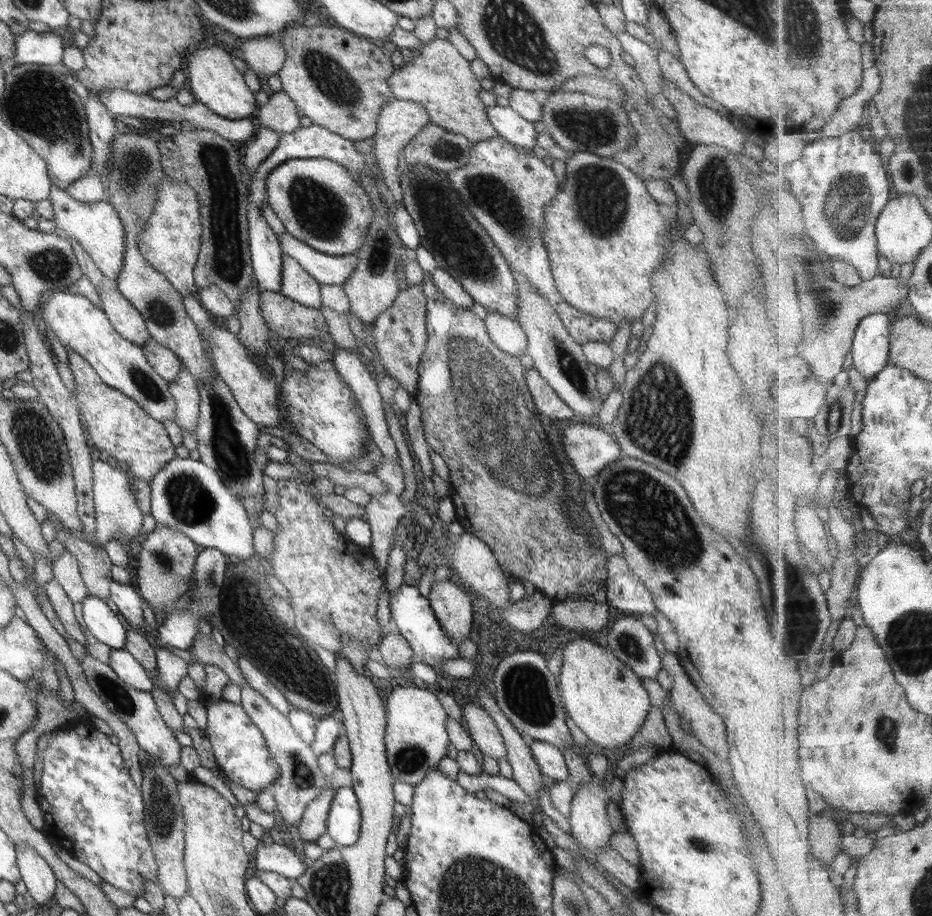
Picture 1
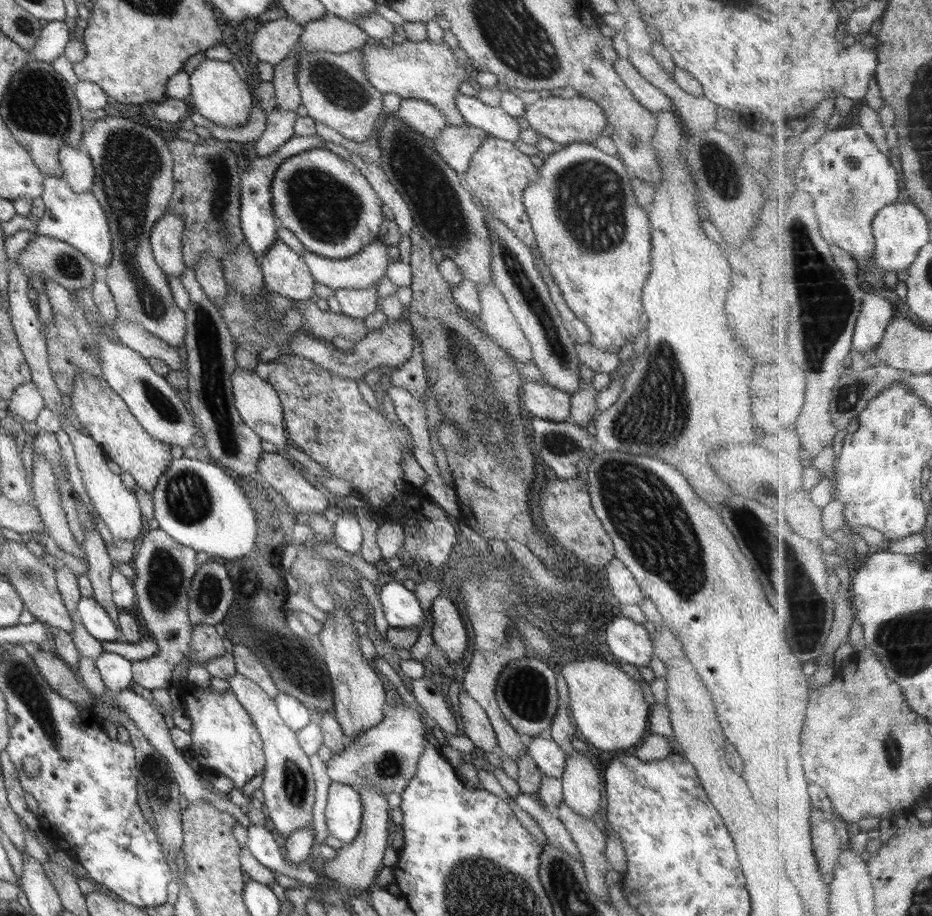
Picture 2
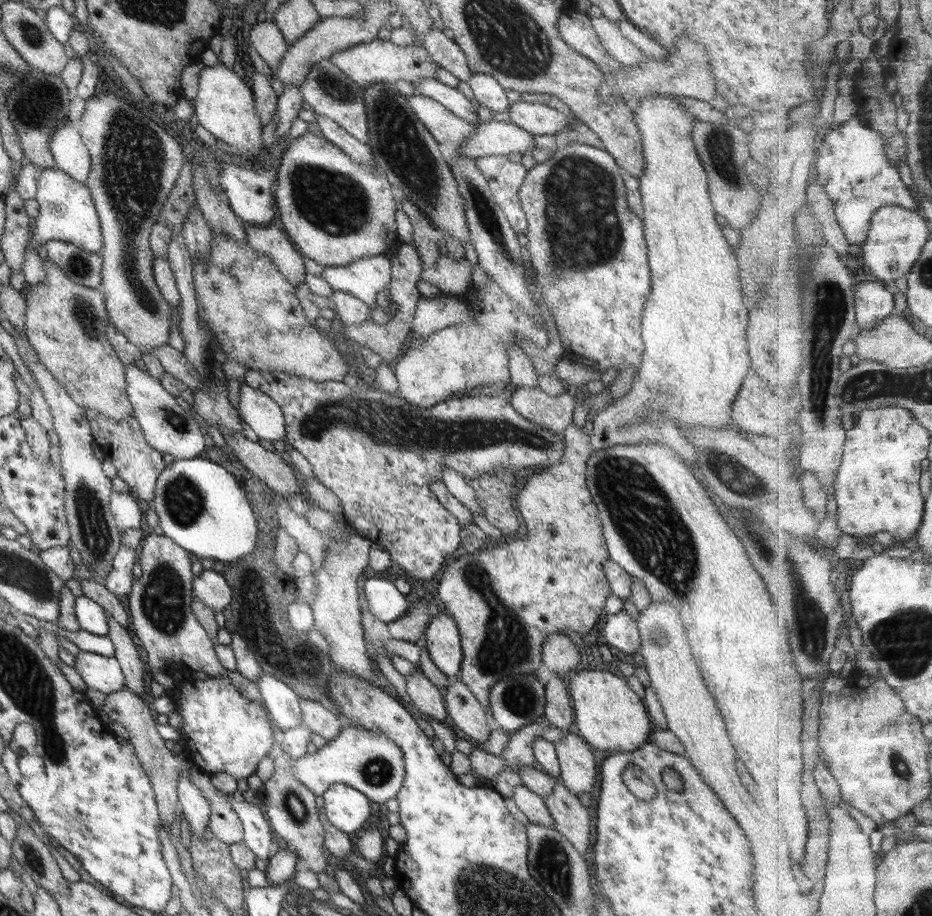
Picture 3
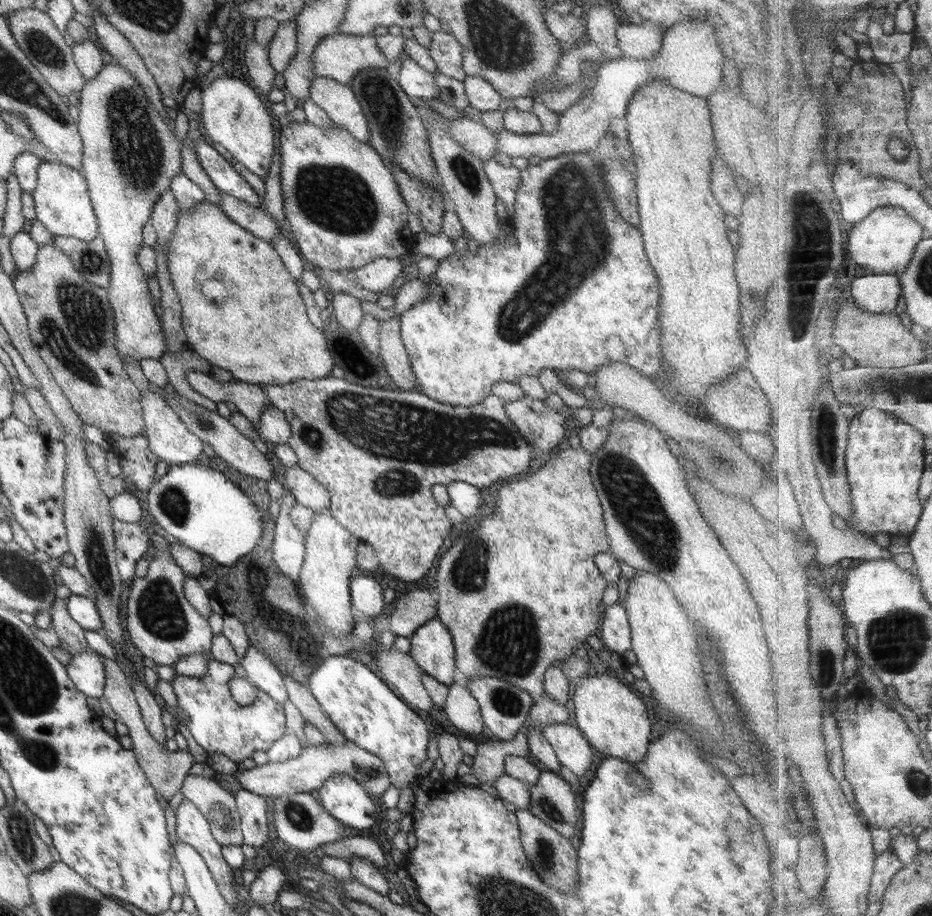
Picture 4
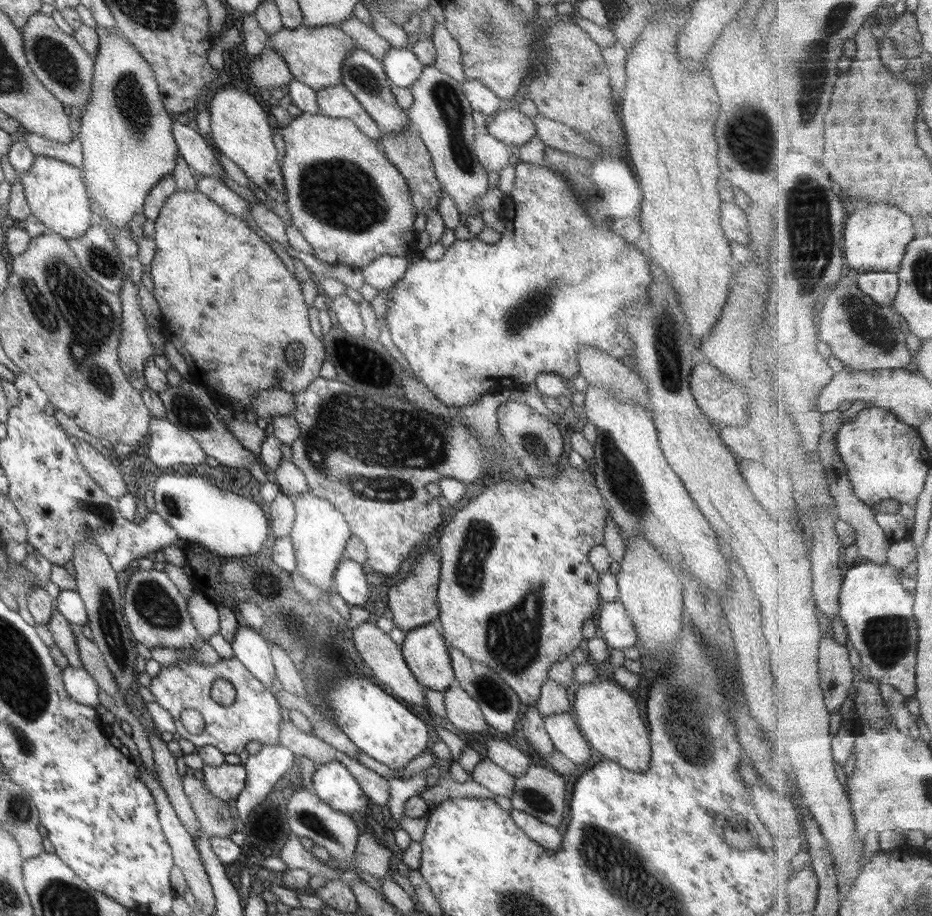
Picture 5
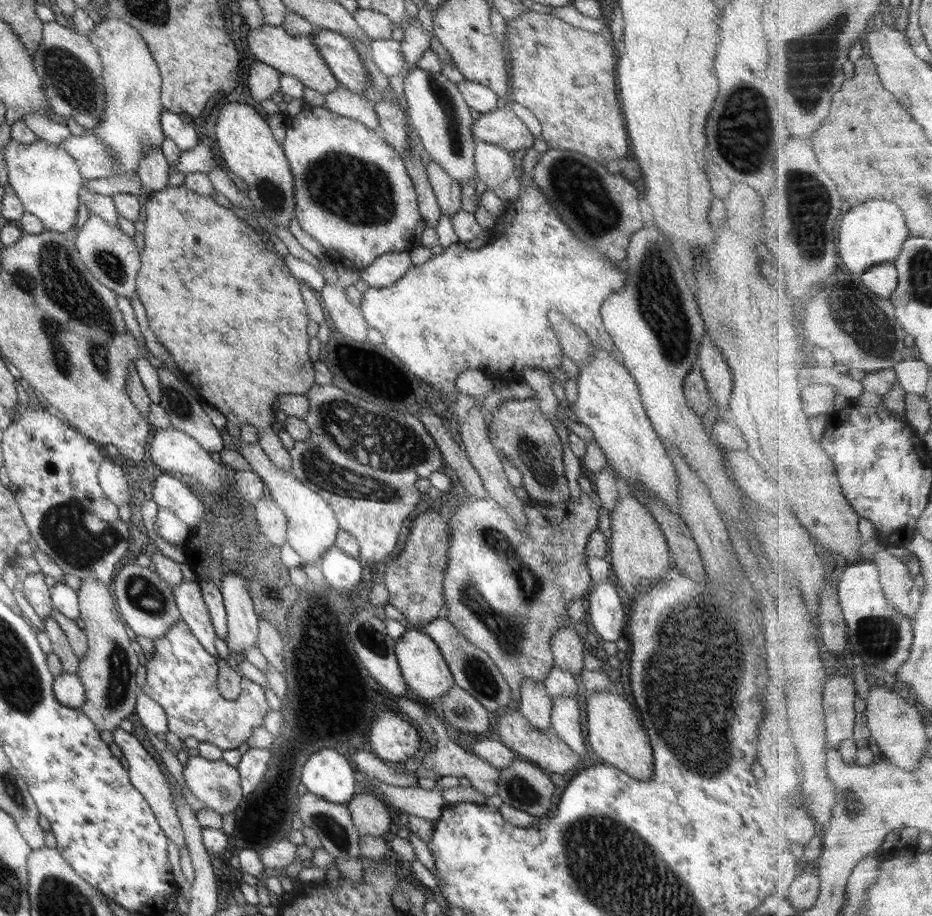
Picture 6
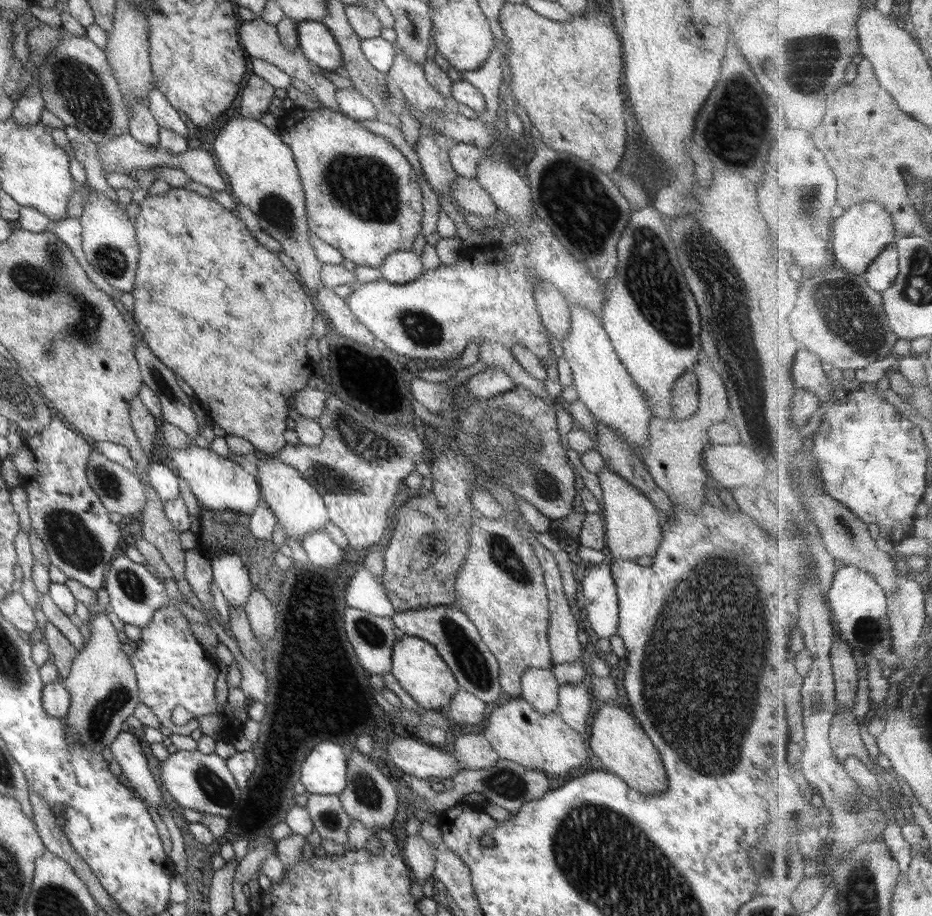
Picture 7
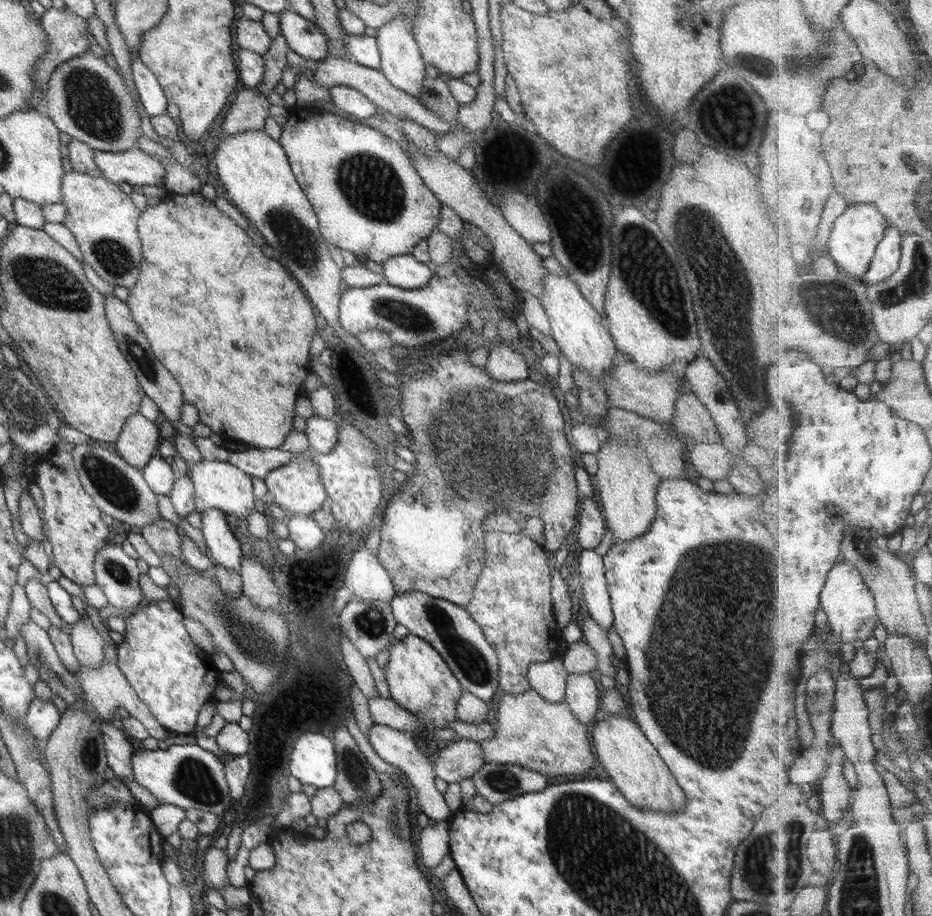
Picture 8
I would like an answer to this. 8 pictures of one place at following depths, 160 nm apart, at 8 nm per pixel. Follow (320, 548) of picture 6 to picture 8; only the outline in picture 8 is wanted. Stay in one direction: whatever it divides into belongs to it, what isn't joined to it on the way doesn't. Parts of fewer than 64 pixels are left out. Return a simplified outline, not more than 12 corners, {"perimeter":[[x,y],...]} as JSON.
{"perimeter":[[291,455],[263,482],[264,505],[309,516],[326,505],[317,465]]}

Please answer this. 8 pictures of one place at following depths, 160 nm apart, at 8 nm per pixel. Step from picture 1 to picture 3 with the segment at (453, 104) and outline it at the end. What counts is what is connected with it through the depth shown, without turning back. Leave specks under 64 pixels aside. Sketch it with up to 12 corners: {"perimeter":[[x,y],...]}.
{"perimeter":[[377,38],[335,52],[332,62],[361,88],[414,87],[439,69],[423,46]]}

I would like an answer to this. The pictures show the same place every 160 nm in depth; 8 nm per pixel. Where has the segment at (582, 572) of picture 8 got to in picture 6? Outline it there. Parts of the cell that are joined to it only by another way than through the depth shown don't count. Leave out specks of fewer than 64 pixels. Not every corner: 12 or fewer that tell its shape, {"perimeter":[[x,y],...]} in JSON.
{"perimeter":[[609,579],[592,586],[586,613],[599,640],[624,637],[625,612]]}

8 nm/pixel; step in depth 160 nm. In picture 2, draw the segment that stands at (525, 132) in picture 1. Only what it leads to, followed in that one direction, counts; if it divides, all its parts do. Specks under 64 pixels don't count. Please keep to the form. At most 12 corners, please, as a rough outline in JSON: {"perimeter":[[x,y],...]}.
{"perimeter":[[459,93],[453,104],[465,125],[509,143],[519,139],[500,106]]}

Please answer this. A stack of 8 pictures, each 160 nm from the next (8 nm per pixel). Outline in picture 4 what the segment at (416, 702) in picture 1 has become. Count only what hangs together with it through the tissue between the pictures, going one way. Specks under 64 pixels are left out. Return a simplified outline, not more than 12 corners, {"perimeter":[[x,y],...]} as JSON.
{"perimeter":[[348,740],[306,745],[285,762],[237,769],[242,791],[309,793],[335,774],[371,797],[390,785],[383,763]]}

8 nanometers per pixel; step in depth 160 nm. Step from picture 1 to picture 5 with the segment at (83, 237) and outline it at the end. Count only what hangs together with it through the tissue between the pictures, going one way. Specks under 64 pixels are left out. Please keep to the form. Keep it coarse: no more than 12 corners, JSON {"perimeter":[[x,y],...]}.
{"perimeter":[[34,156],[20,174],[30,214],[76,239],[94,223],[81,170]]}

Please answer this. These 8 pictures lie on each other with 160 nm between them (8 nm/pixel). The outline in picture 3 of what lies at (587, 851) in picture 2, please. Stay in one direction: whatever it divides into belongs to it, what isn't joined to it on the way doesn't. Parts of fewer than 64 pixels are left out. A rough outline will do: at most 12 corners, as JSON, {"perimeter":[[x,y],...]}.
{"perimeter":[[562,784],[544,798],[552,828],[583,857],[587,809]]}

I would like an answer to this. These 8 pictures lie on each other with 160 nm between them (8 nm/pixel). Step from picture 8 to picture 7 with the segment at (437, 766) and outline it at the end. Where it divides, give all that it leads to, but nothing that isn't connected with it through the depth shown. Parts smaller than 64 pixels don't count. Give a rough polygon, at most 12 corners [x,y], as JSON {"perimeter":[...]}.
{"perimeter":[[460,735],[459,770],[490,768],[499,759],[483,735]]}

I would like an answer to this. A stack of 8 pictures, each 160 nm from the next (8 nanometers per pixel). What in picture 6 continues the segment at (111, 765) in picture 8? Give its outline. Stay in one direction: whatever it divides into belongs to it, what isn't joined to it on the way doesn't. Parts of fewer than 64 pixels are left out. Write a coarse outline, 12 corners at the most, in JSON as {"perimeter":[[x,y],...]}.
{"perimeter":[[117,727],[114,745],[129,783],[150,806],[166,838],[184,836],[159,766],[131,733]]}

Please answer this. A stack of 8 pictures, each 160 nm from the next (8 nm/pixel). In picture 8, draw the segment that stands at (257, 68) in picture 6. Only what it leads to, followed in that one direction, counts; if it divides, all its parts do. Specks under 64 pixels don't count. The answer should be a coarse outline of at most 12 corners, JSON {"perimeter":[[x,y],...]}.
{"perimeter":[[257,86],[233,98],[218,136],[262,130],[269,106]]}

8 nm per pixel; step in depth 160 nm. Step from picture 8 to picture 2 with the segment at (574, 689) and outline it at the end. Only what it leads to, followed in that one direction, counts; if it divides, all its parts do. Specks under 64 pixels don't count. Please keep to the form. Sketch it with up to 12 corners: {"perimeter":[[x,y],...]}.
{"perimeter":[[567,755],[562,801],[589,819],[597,813],[601,782],[591,760]]}

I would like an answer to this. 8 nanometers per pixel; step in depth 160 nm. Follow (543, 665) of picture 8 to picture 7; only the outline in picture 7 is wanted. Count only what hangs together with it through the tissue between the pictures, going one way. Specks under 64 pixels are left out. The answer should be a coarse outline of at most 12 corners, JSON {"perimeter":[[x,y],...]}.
{"perimeter":[[529,667],[519,698],[544,715],[556,710],[551,668]]}

